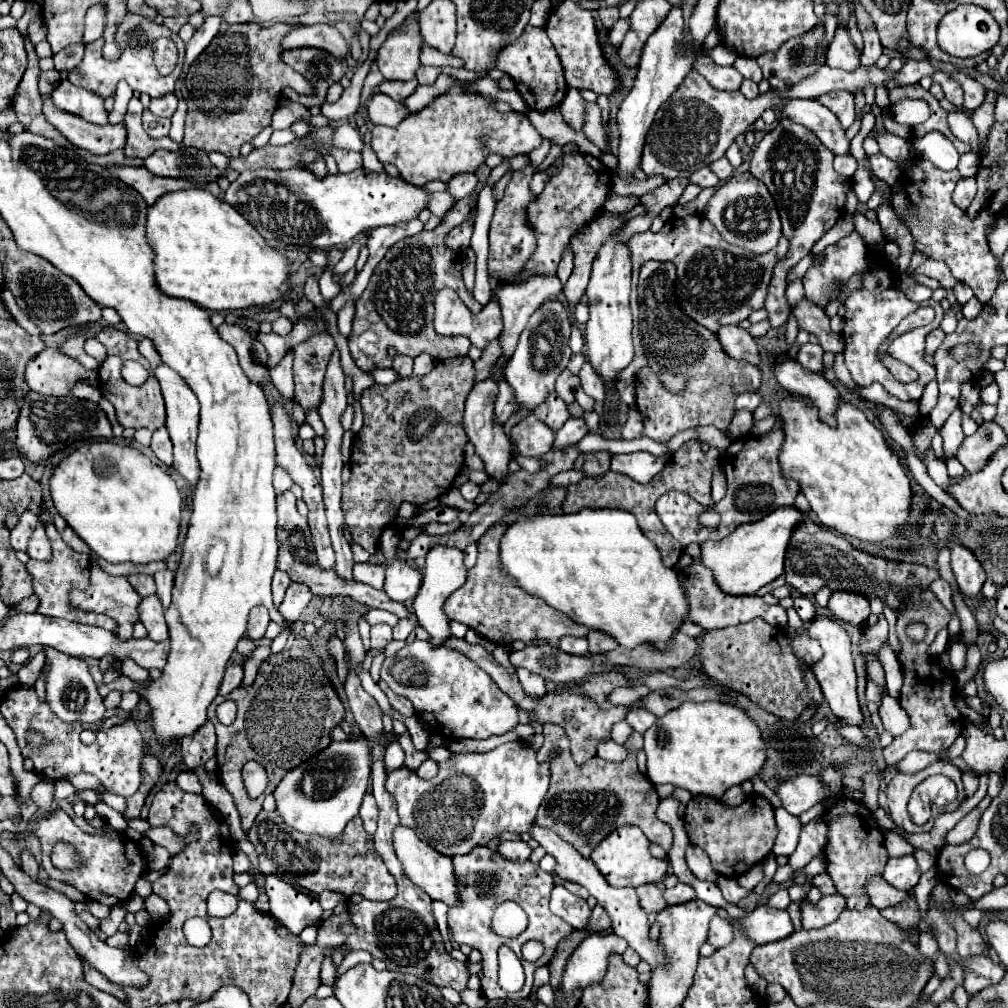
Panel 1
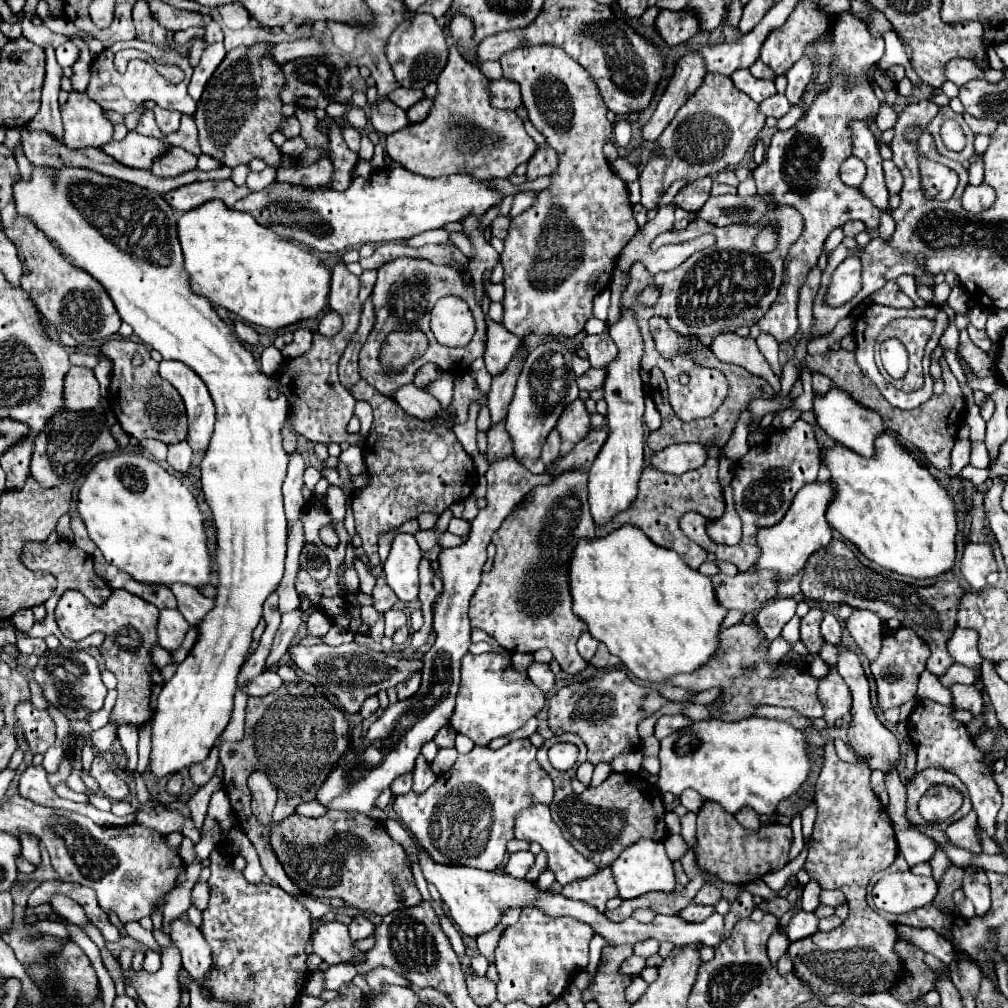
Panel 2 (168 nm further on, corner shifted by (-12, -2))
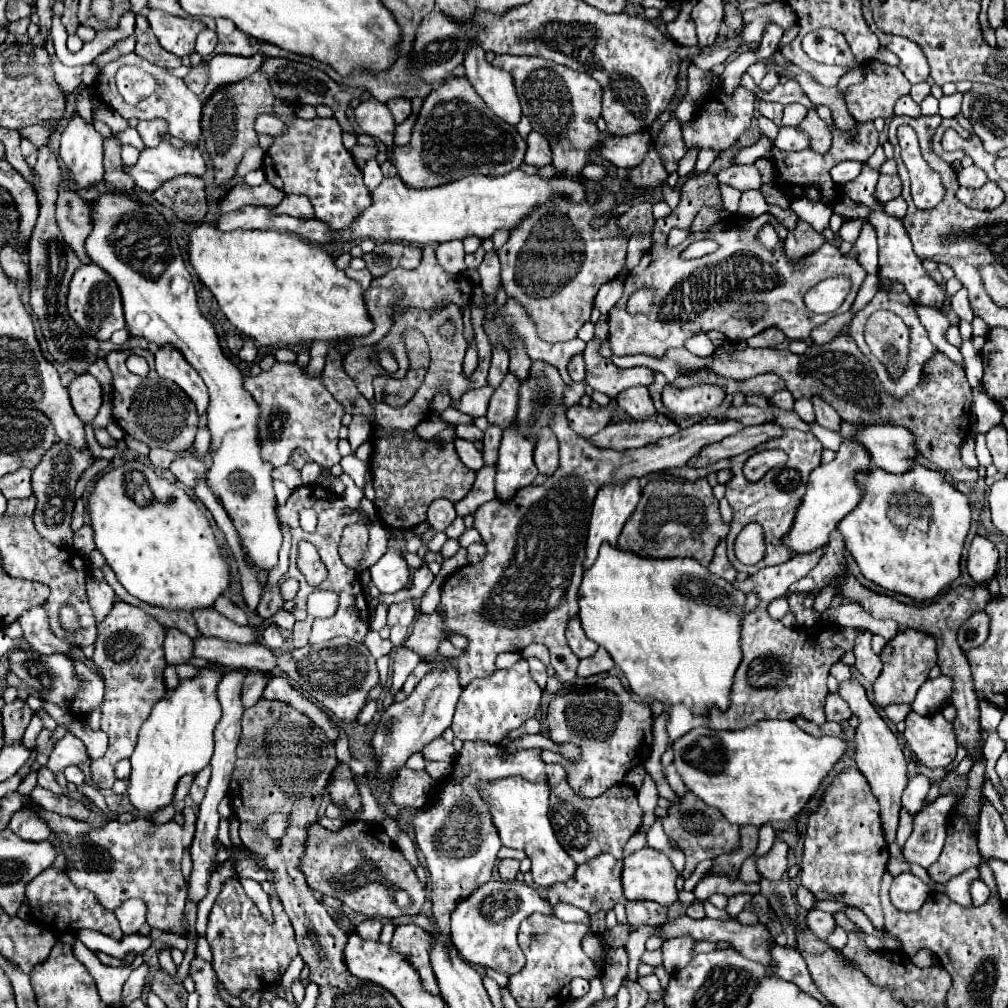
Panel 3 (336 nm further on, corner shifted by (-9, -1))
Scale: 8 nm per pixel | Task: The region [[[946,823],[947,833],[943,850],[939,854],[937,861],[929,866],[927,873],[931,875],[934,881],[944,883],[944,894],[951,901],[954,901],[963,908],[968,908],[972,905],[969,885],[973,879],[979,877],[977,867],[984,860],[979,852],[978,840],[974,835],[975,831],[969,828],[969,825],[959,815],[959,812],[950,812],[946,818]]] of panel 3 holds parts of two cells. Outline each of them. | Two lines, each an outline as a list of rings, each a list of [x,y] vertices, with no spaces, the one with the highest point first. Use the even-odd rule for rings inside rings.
[[[950,812],[946,823],[943,850],[937,861],[927,869],[934,881],[944,884],[964,873],[966,869],[978,867],[984,861],[979,852],[975,831],[969,828],[959,812]]]
[[[977,867],[966,869],[964,873],[944,884],[944,894],[963,908],[971,907],[969,885],[977,877],[979,877]]]

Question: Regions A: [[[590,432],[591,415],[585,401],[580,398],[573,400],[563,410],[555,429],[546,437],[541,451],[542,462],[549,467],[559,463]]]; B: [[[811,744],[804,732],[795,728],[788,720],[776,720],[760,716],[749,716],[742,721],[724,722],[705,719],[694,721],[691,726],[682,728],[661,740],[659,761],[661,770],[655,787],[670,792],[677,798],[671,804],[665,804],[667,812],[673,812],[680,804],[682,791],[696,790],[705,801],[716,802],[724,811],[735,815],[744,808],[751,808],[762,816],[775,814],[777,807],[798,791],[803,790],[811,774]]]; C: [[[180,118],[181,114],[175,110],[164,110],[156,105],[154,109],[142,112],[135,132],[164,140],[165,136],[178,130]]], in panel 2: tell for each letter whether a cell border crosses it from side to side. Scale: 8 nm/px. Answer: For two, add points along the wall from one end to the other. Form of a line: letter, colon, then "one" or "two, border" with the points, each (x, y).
A: two, border (555, 429), (560, 437), (560, 449), (554, 460), (555, 463)
B: one
C: two, border (153, 109), (152, 113), (155, 123), (164, 136)

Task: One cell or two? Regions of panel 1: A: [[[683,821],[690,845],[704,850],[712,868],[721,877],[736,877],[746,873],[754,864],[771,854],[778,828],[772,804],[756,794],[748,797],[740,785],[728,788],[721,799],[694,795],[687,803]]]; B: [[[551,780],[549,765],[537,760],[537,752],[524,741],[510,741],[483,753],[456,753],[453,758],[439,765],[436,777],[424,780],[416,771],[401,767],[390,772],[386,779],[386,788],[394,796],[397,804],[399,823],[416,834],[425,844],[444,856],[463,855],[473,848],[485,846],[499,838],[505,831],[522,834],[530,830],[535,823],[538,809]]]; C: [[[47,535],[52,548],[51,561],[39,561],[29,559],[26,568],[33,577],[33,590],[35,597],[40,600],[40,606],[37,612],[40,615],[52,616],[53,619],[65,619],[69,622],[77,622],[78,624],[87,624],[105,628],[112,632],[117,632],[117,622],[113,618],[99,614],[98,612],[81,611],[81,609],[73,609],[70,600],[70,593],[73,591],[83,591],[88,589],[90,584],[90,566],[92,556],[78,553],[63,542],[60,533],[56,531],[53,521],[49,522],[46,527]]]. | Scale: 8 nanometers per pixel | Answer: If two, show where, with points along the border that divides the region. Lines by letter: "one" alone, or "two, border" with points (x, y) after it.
A: two, border (747, 797), (733, 806), (722, 802), (721, 799)
B: one
C: one

